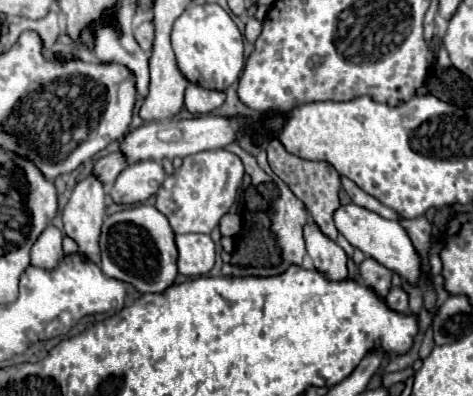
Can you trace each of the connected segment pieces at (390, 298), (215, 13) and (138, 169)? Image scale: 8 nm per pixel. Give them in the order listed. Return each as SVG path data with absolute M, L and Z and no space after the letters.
M394 286L390 294L386 296L386 302L392 310L396 312L406 312L408 310L408 292L404 292L402 286Z
M190 4L174 22L172 48L178 60L178 68L188 78L188 82L208 90L226 90L232 82L238 80L244 68L242 34L218 4Z
M156 160L128 164L116 178L110 198L118 204L146 202L152 194L156 194L164 178L166 178L166 172L162 164Z

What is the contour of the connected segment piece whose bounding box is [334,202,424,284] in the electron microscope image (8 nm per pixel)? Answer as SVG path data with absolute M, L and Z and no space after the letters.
M346 204L346 206L340 206L336 212L334 212L334 224L336 228L342 232L342 236L356 248L360 248L366 256L372 256L374 260L382 262L386 268L398 272L404 280L408 280L410 284L416 284L416 282L424 282L424 274L422 274L422 268L420 268L420 256L418 252L414 250L406 230L400 226L398 220L386 220L358 204Z

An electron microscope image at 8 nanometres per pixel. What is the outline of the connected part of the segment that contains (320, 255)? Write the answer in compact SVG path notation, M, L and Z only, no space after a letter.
M308 220L304 226L304 242L306 252L314 262L314 268L326 274L328 280L344 280L348 276L346 270L346 252L322 230L318 230L318 224Z

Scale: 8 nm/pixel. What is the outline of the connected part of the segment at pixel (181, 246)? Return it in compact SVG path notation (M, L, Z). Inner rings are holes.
M176 234L178 272L204 276L214 266L214 242L208 234Z

